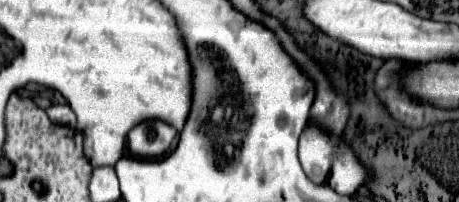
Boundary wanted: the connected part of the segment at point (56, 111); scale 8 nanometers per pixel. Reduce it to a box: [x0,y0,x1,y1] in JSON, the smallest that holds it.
[46,104,76,129]

